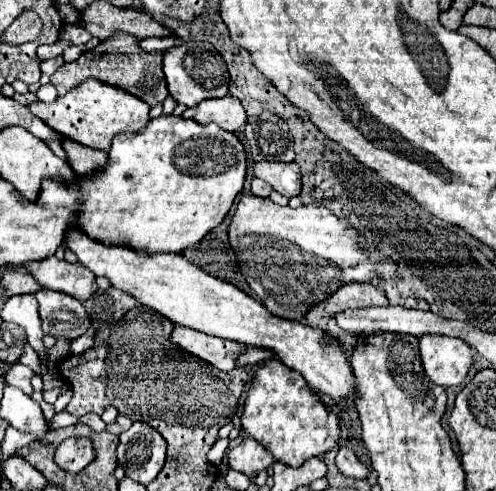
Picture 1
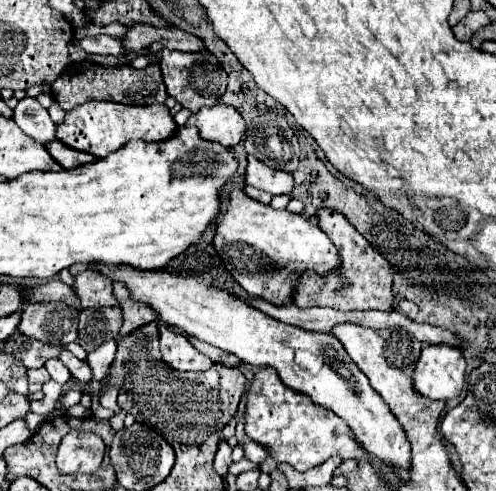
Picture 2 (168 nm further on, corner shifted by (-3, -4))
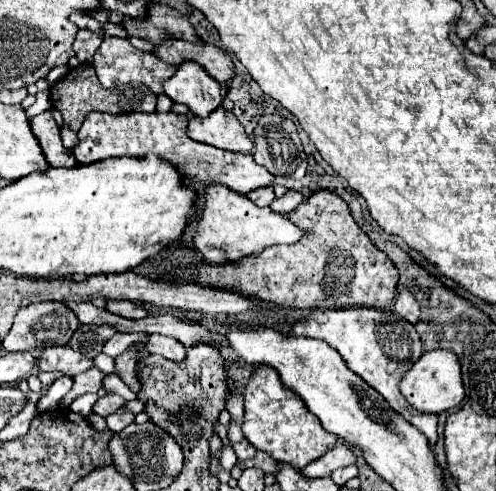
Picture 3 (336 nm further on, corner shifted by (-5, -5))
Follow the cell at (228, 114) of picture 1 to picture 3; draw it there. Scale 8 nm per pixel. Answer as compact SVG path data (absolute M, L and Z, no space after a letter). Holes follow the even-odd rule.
M224 108L214 110L210 116L194 116L188 124L188 136L196 142L204 142L230 152L252 154L254 142L246 136L238 118Z

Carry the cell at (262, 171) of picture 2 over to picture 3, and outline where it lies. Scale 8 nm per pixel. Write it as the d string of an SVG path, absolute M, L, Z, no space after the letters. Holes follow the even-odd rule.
M90 112L78 130L78 144L72 148L78 164L92 164L112 156L144 156L146 152L154 152L160 158L174 162L174 166L194 182L218 182L238 194L248 194L250 190L270 186L274 182L274 174L256 164L250 154L228 152L190 140L186 136L186 116L174 112L130 112L116 116Z

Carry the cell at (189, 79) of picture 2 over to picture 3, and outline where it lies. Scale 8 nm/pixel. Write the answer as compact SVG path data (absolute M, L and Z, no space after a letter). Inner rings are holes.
M182 62L162 86L172 102L186 104L196 116L208 116L222 102L222 86L198 62Z

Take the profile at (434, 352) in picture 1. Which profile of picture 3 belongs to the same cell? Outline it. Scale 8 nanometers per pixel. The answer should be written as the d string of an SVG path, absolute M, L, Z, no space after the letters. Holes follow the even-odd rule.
M432 350L424 352L420 360L406 372L402 378L402 394L420 412L440 414L448 408L458 406L464 400L464 382L462 382L462 364L452 350Z

